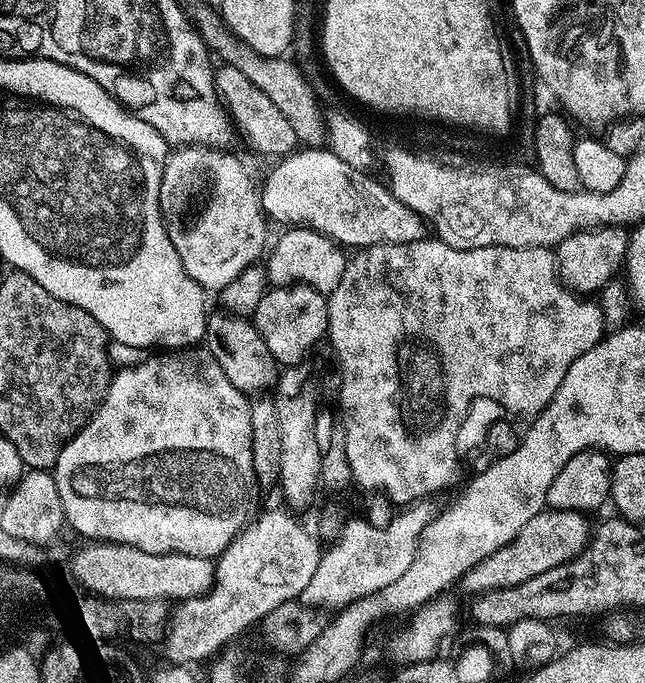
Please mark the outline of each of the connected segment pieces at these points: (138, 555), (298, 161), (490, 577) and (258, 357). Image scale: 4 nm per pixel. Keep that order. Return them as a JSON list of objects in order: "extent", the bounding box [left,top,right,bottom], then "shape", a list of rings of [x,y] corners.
[{"extent":[70,542,216,602],"shape":[[[84,542],[70,561],[73,578],[81,589],[110,600],[160,599],[179,602],[206,595],[216,583],[215,563],[207,556],[194,554],[154,554],[129,544]]]},{"extent":[260,146,425,250],"shape":[[[304,146],[283,155],[275,164],[260,186],[261,204],[271,221],[282,222],[284,226],[313,228],[324,236],[332,236],[343,247],[352,247],[352,250],[369,248],[370,245],[408,244],[425,237],[425,221],[401,202],[381,179],[378,181],[365,171],[350,167],[329,148]]]},{"extent":[460,508,592,596],"shape":[[[545,508],[534,514],[519,534],[504,547],[500,547],[468,569],[460,581],[460,587],[477,596],[491,589],[506,589],[526,582],[537,574],[545,573],[554,566],[573,560],[582,549],[591,543],[592,527],[589,517],[583,512],[566,511],[562,508]]]},{"extent":[204,310,278,394],"shape":[[[219,310],[207,317],[204,325],[206,347],[214,358],[218,358],[218,366],[222,366],[226,378],[238,386],[245,394],[264,394],[277,382],[278,365],[270,354],[266,342],[262,342],[262,334],[252,325],[251,319],[236,315],[231,310]]]}]

